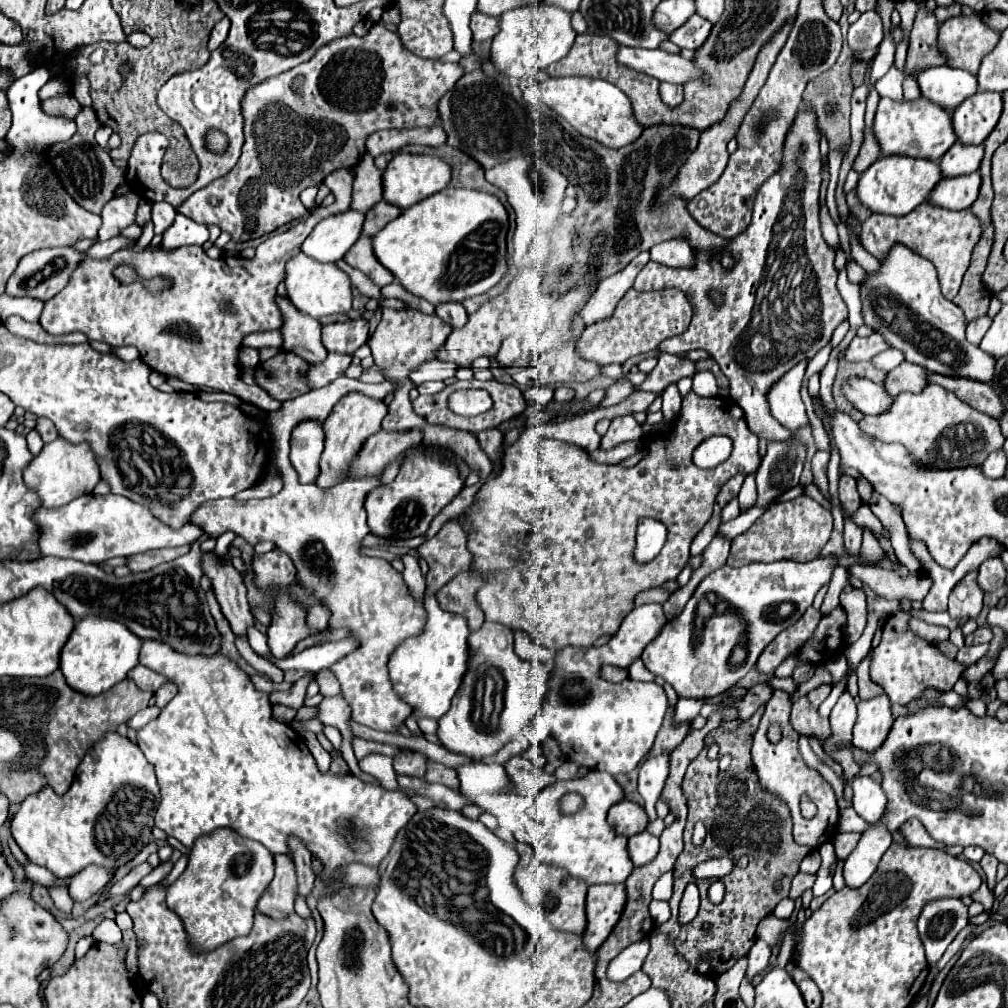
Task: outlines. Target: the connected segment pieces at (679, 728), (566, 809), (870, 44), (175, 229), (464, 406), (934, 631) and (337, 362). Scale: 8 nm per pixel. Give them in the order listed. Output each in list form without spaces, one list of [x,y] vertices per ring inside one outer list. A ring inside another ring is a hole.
[[[669,707],[667,715],[663,719],[663,725],[661,725],[661,729],[657,733],[657,739],[655,739],[653,747],[649,749],[649,753],[645,755],[645,759],[671,753],[675,747],[679,747],[679,743],[683,743],[689,729],[691,729],[691,721],[675,723],[675,707]]]
[[[567,793],[563,795],[563,799],[559,801],[559,807],[563,813],[571,815],[575,811],[579,811],[579,807],[583,807],[583,797],[579,793]]]
[[[865,11],[855,23],[849,25],[847,43],[853,51],[877,49],[883,41],[883,23],[877,11]]]
[[[177,213],[175,223],[163,233],[163,247],[181,247],[181,245],[203,245],[209,239],[205,225],[199,225],[187,219],[183,213]]]
[[[467,389],[455,391],[448,401],[450,408],[457,408],[463,417],[475,417],[491,409],[491,397],[483,389]]]
[[[911,619],[909,621],[909,629],[911,629],[911,633],[915,633],[921,639],[927,639],[929,643],[937,643],[937,641],[949,639],[949,629],[947,627],[929,625],[929,623],[919,621],[919,619]]]
[[[329,353],[323,363],[309,363],[309,369],[305,371],[305,383],[309,389],[327,387],[327,383],[335,381],[337,377],[343,377],[349,365],[351,365],[349,355]]]

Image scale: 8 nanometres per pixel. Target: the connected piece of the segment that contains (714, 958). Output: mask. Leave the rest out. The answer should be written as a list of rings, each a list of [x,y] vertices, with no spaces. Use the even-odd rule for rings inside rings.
[[[763,707],[747,719],[743,725],[739,725],[733,731],[711,731],[705,737],[705,747],[703,751],[691,761],[687,767],[685,779],[683,779],[683,793],[687,797],[687,807],[689,807],[689,817],[685,825],[685,851],[679,855],[673,875],[675,875],[675,889],[673,897],[669,901],[671,905],[671,919],[655,925],[653,933],[667,935],[671,939],[671,945],[675,945],[677,953],[693,967],[701,963],[701,957],[707,957],[711,963],[709,973],[721,973],[723,967],[731,967],[737,959],[745,957],[749,949],[755,943],[755,929],[759,921],[773,913],[775,905],[789,895],[789,885],[793,875],[799,871],[801,859],[811,851],[809,847],[797,845],[791,835],[791,817],[787,805],[761,789],[753,763],[751,763],[751,741],[753,733],[757,731],[759,719],[761,719]],[[711,745],[719,747],[719,757],[729,753],[733,757],[731,765],[727,771],[719,769],[719,761],[709,761],[707,751]],[[697,821],[703,821],[707,825],[707,839],[701,847],[695,847],[691,843],[691,833],[693,825]],[[741,855],[747,855],[749,865],[745,869],[733,869],[727,877],[721,881],[725,883],[725,899],[721,905],[713,905],[707,901],[707,887],[711,885],[711,879],[697,879],[693,877],[693,869],[709,861],[713,857],[731,857],[739,859]],[[781,881],[781,891],[775,891],[775,883]],[[687,883],[697,883],[699,893],[701,893],[701,907],[697,917],[681,925],[677,921],[677,911],[679,911],[679,901],[683,895],[683,889]],[[703,923],[709,925],[709,929],[703,929]]]

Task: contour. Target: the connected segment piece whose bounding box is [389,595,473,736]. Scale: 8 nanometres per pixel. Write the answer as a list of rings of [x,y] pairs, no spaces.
[[[435,595],[425,597],[427,609],[427,625],[419,637],[407,639],[403,647],[399,647],[389,661],[389,673],[393,681],[393,689],[401,695],[405,703],[413,707],[411,717],[405,725],[417,736],[423,733],[418,727],[419,717],[433,717],[439,719],[451,703],[451,697],[459,689],[463,675],[467,673],[467,661],[463,661],[463,645],[469,645],[471,629],[467,627],[467,619],[463,615],[451,615],[451,611],[443,611]]]

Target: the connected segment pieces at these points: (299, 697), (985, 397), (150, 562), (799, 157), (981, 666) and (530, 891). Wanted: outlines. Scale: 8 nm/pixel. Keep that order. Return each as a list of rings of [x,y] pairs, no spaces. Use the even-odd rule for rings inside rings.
[[[304,676],[296,681],[292,687],[286,691],[274,691],[269,695],[272,704],[282,704],[296,710],[304,705],[306,690],[310,681],[313,680],[311,676]]]
[[[927,371],[929,383],[939,383],[941,387],[947,387],[949,391],[955,391],[959,399],[963,399],[967,405],[979,409],[981,413],[987,413],[991,417],[1001,417],[1005,411],[999,395],[993,391],[989,383],[979,383],[975,379],[967,377],[949,377],[949,375],[931,375]]]
[[[177,547],[177,549],[153,549],[147,553],[139,553],[139,555],[131,555],[127,557],[127,567],[131,569],[131,573],[137,571],[149,571],[161,563],[167,563],[179,555],[185,555],[191,547]]]
[[[803,107],[783,143],[783,161],[779,171],[775,171],[759,189],[753,217],[747,231],[729,239],[731,255],[735,255],[735,267],[731,271],[723,271],[715,257],[699,255],[693,251],[691,267],[667,267],[663,263],[649,261],[643,271],[637,275],[633,289],[635,291],[659,291],[659,289],[679,289],[685,293],[691,303],[693,317],[683,335],[665,339],[659,345],[661,353],[683,355],[689,349],[705,349],[721,367],[725,377],[729,379],[731,399],[739,403],[745,413],[747,425],[755,431],[757,437],[765,441],[787,441],[793,439],[793,433],[785,429],[769,409],[767,393],[769,389],[799,361],[813,359],[821,347],[831,341],[835,327],[847,317],[845,301],[837,291],[837,269],[835,269],[835,249],[825,243],[819,227],[819,185],[821,185],[821,153],[819,153],[819,129],[817,115],[813,109]],[[711,291],[721,295],[721,303],[711,299]]]
[[[983,657],[981,661],[977,661],[977,663],[971,665],[969,669],[965,669],[965,671],[963,671],[963,677],[965,677],[967,683],[969,683],[969,681],[981,681],[981,677],[983,677],[993,665],[995,665],[995,663],[993,663],[991,659]]]
[[[517,843],[515,845],[519,853],[519,865],[515,869],[515,883],[523,895],[523,899],[529,905],[541,907],[547,913],[547,919],[551,925],[559,931],[571,931],[581,935],[585,929],[585,895],[587,895],[587,885],[581,883],[579,879],[571,877],[567,871],[555,865],[545,865],[535,861],[533,849],[529,845]]]

